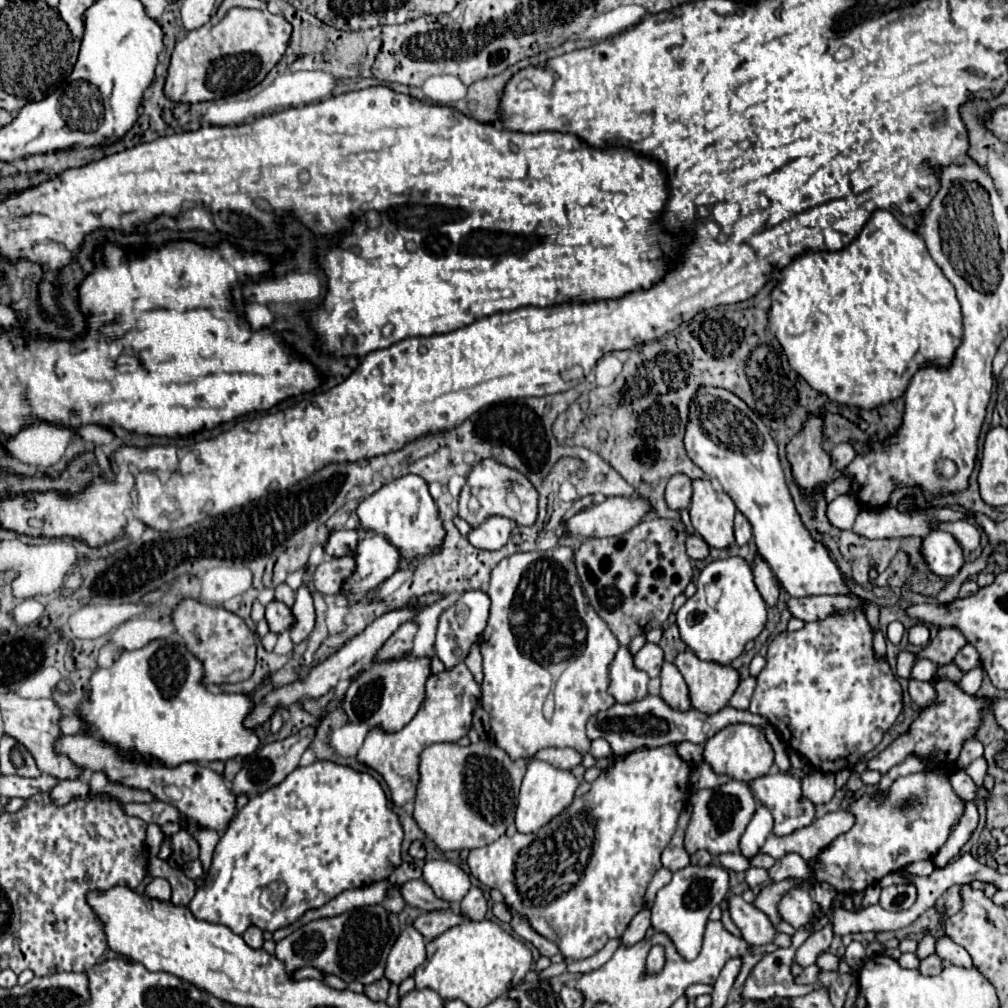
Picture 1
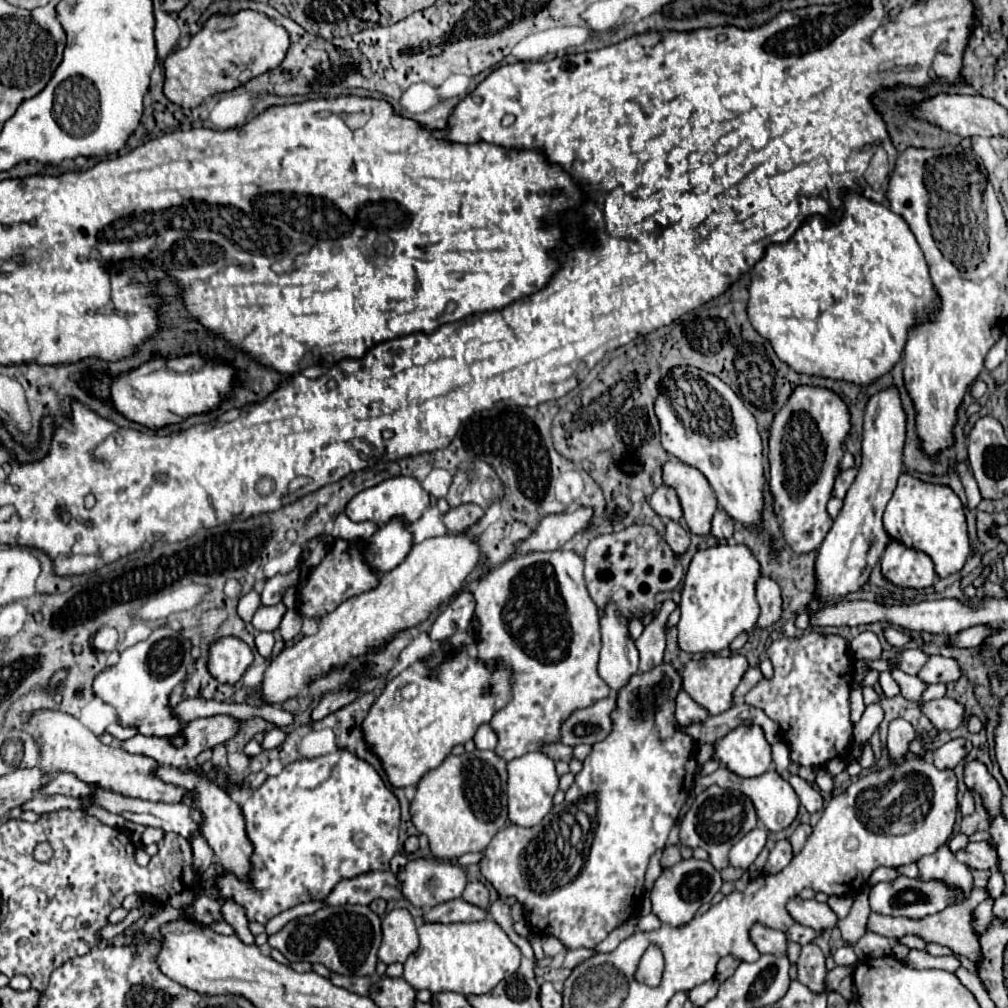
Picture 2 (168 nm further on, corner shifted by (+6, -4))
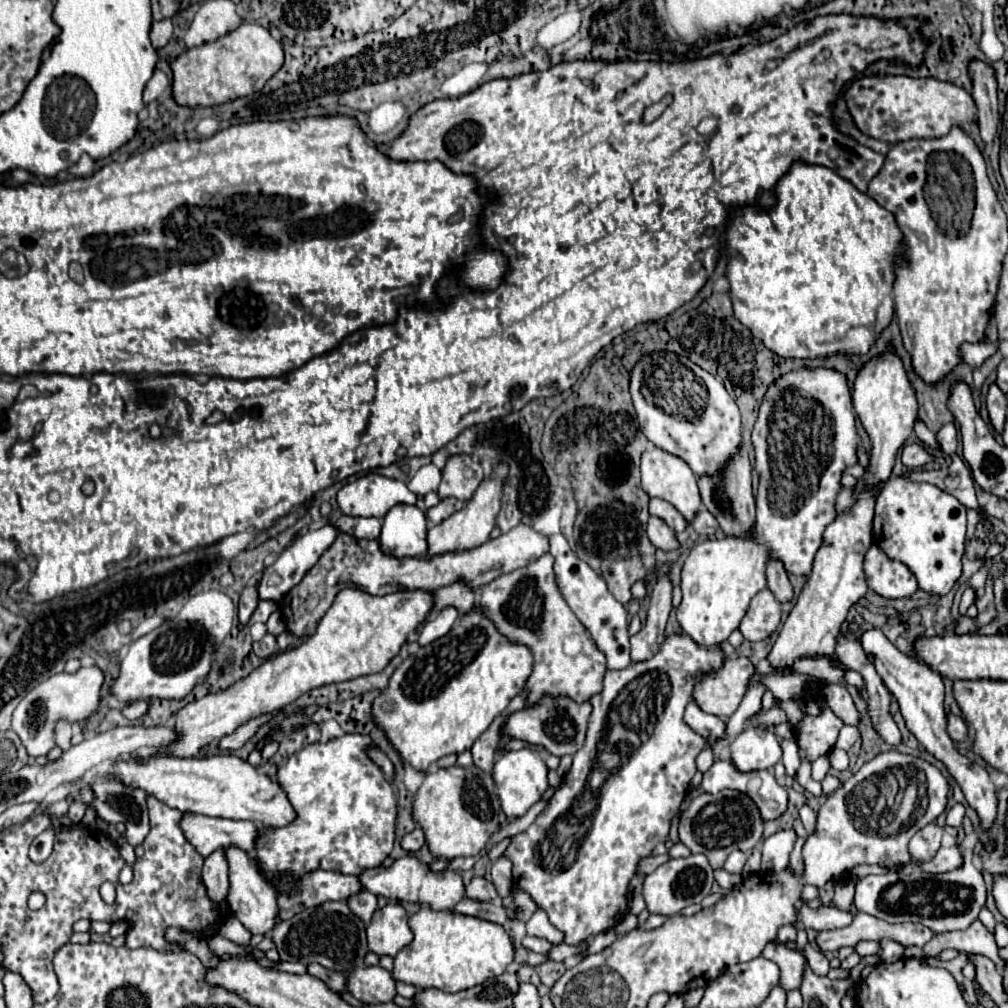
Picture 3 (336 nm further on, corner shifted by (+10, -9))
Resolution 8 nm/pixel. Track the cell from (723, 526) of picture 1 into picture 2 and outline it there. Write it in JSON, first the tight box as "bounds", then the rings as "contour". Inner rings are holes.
{"bounds":[662,456,718,536],"contour":[[[674,456],[668,458],[662,470],[664,484],[672,486],[680,498],[684,520],[690,532],[696,536],[708,536],[712,528],[712,516],[718,510],[718,500],[704,474]]]}

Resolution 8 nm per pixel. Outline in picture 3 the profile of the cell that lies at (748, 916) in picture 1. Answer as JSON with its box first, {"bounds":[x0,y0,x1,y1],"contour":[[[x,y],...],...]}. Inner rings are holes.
{"bounds":[762,943,806,991],"contour":[[[768,943],[762,951],[762,957],[774,961],[778,967],[780,967],[780,981],[778,985],[786,991],[792,991],[792,989],[800,989],[800,983],[802,983],[802,975],[804,975],[804,969],[806,969],[806,959],[804,955],[800,955],[798,951],[792,951],[792,949],[786,949],[778,943]]]}

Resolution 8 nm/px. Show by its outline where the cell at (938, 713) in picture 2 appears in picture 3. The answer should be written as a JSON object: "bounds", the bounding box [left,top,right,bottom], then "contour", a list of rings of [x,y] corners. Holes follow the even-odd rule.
{"bounds":[948,715,968,743],"contour":[[[950,715],[948,717],[948,735],[956,743],[966,741],[968,739],[968,725],[966,725],[966,721],[962,721],[962,717]]]}

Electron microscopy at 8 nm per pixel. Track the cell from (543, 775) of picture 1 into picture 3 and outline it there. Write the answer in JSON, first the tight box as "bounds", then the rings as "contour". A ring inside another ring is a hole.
{"bounds":[492,747,548,819],"contour":[[[528,747],[518,749],[518,751],[508,751],[494,763],[492,777],[494,777],[498,797],[502,803],[502,811],[506,813],[506,817],[510,817],[510,819],[522,817],[536,801],[540,801],[542,793],[548,789],[546,775],[548,775],[548,767],[542,761],[540,753],[536,749],[528,749]]]}

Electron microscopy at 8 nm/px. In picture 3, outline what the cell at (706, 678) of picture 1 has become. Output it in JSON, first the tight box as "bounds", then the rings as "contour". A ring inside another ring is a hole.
{"bounds":[694,657,754,717],"contour":[[[748,657],[728,659],[718,673],[708,673],[698,681],[694,687],[694,701],[706,713],[730,717],[744,699],[754,671]]]}

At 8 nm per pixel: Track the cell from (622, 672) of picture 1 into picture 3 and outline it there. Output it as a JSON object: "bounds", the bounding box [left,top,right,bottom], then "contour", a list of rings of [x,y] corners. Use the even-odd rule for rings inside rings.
{"bounds":[548,533,630,669],"contour":[[[562,533],[548,535],[550,541],[550,555],[554,557],[554,575],[556,585],[564,597],[564,601],[570,605],[570,609],[576,613],[580,623],[590,631],[596,645],[604,651],[608,669],[624,669],[630,665],[630,643],[628,643],[628,621],[626,621],[626,609],[616,597],[608,591],[606,581],[592,571],[584,561],[576,557],[576,553],[570,549],[568,541]]]}

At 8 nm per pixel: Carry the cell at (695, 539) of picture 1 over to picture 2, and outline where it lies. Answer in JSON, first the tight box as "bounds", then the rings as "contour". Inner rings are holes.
{"bounds":[664,522,690,554],"contour":[[[668,522],[666,524],[666,534],[664,534],[666,542],[670,544],[670,548],[674,550],[674,554],[684,554],[690,546],[690,532],[684,530],[680,524],[676,522]]]}

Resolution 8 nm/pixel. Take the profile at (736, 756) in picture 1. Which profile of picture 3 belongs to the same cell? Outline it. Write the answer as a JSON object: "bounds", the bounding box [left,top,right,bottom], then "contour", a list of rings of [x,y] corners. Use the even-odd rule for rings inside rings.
{"bounds":[730,727,782,771],"contour":[[[754,727],[742,731],[730,745],[732,763],[740,771],[758,771],[774,767],[782,759],[782,747],[774,731]]]}

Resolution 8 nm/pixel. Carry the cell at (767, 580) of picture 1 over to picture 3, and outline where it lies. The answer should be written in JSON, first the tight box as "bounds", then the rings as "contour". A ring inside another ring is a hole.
{"bounds":[740,589,780,641],"contour":[[[762,589],[750,601],[750,607],[740,623],[740,631],[748,641],[762,641],[770,637],[780,625],[780,603],[770,593]]]}

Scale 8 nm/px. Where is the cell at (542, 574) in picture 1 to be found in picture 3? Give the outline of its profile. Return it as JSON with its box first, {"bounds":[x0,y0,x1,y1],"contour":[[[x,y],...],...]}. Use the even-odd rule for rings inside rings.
{"bounds":[480,553,606,703],"contour":[[[544,553],[534,563],[496,577],[482,587],[480,605],[498,625],[502,635],[510,637],[510,641],[528,645],[534,655],[534,669],[526,681],[528,703],[540,701],[546,693],[574,697],[574,701],[588,701],[594,693],[598,693],[598,689],[602,689],[606,657],[558,593],[552,565],[554,557]]]}

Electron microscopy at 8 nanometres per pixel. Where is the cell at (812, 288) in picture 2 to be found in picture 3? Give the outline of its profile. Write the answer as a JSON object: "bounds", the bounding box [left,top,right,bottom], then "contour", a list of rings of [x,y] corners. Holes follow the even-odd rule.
{"bounds":[726,161,898,357],"contour":[[[794,161],[790,171],[780,177],[780,181],[774,187],[776,205],[768,211],[760,211],[758,207],[736,207],[732,213],[730,223],[726,225],[726,253],[728,253],[728,265],[726,265],[726,279],[730,283],[730,299],[734,307],[736,319],[746,325],[754,337],[762,339],[762,343],[768,349],[774,349],[780,357],[824,357],[832,353],[856,353],[864,355],[868,353],[870,345],[876,339],[876,333],[880,333],[894,315],[894,297],[892,297],[892,285],[894,285],[894,269],[890,269],[890,257],[898,253],[898,227],[894,225],[894,215],[880,207],[868,193],[858,191],[848,179],[842,179],[836,175],[830,167],[822,165],[810,165],[804,161]]]}

